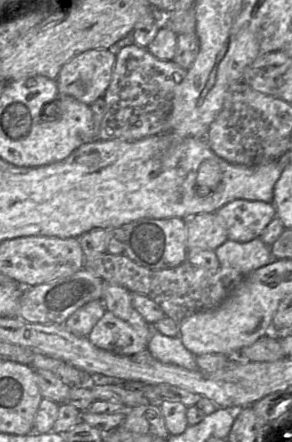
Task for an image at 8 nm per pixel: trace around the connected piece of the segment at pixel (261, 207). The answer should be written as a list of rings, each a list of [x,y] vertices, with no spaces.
[[[245,199],[233,200],[214,213],[224,221],[228,239],[240,243],[260,237],[276,217],[273,203]]]

